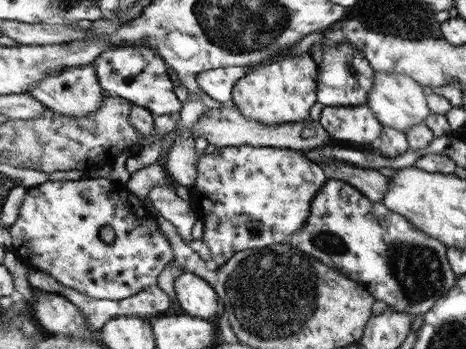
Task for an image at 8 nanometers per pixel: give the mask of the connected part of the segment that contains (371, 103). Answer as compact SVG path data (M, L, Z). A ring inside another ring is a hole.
M375 72L375 83L372 91L369 92L367 104L369 109L376 113L383 126L389 126L401 132L408 132L431 115L428 98L420 82L413 80L407 74L397 72Z

